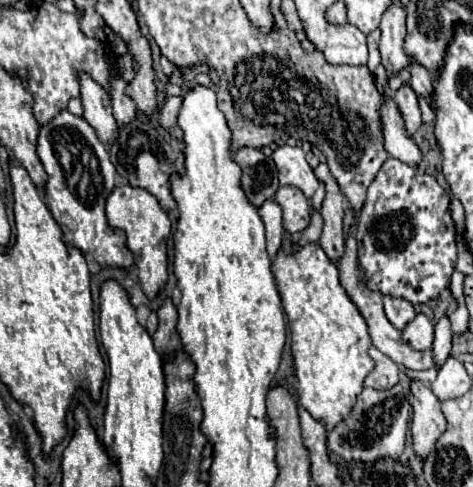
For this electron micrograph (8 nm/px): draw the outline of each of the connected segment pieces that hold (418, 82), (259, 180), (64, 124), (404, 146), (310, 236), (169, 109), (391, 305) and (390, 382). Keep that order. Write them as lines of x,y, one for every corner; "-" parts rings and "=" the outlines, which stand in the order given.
411,59
409,63
409,73
411,73
411,87
417,95
423,95
425,99
429,99
431,91
433,91
433,81
431,81
431,71
421,67
417,61
=
243,147
235,153
233,161
241,167
241,187
251,205
261,207
265,201
273,199
279,189
275,163
265,157
259,149
=
69,111
59,113
51,123
41,127
37,155
49,175
45,187
47,207
61,227
63,243
79,249
83,255
91,253
101,267
119,267
123,271
133,269
133,255
125,247
125,233
107,225
105,205
115,189
115,167
109,159
107,147
99,143
93,127
=
389,93
383,95
385,105
383,105
383,123
385,123
385,147
387,153
407,165
417,165
421,161
421,151
413,143
413,139
403,131
403,119
391,101
=
313,209
313,213
311,213
311,223
309,223
309,227
303,231
303,235
299,237
297,245
317,243
319,237
321,237
321,229
323,229
323,215
321,215
321,209
=
183,95
171,97
171,99
167,99
167,101
159,107
159,115
157,115
159,125
161,125
175,141
179,141
179,143
183,143
183,131
181,131
179,125
177,125
177,115
179,115
181,103
183,103
=
383,297
383,305
385,305
387,319
399,331
403,331
415,319
415,309
405,299
387,299
387,297
=
371,347
369,357
375,361
375,369
365,379
365,387
391,389
395,383
399,383
399,369
387,355
383,355
377,347

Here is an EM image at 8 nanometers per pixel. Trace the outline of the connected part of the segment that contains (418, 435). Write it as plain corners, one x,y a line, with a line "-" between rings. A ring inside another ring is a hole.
421,381
413,383
413,419
411,419
411,437
417,449
419,459
427,459
431,447
437,443
441,433
447,429
445,415
441,411
439,399
427,389

